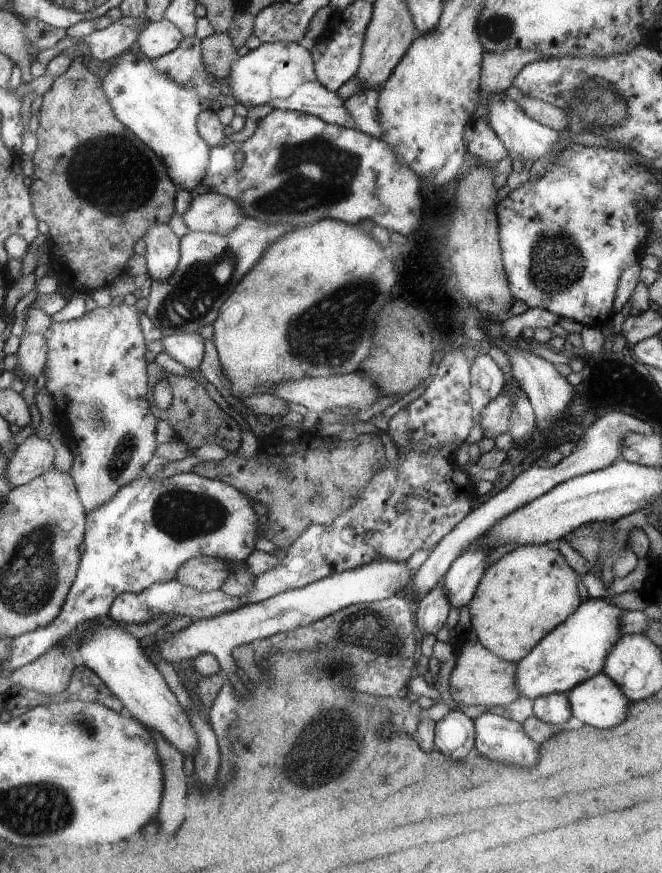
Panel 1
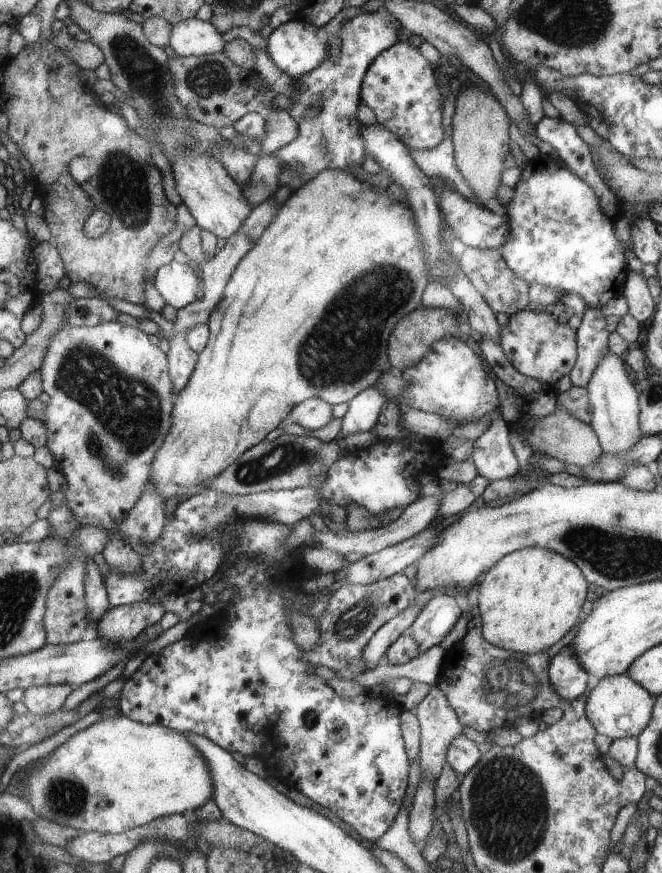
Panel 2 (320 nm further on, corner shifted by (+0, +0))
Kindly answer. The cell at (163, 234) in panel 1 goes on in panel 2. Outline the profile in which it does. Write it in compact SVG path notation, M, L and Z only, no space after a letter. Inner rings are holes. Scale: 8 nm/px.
M175 260L162 265L153 278L162 298L176 309L188 307L196 300L201 282L199 272L192 264Z

